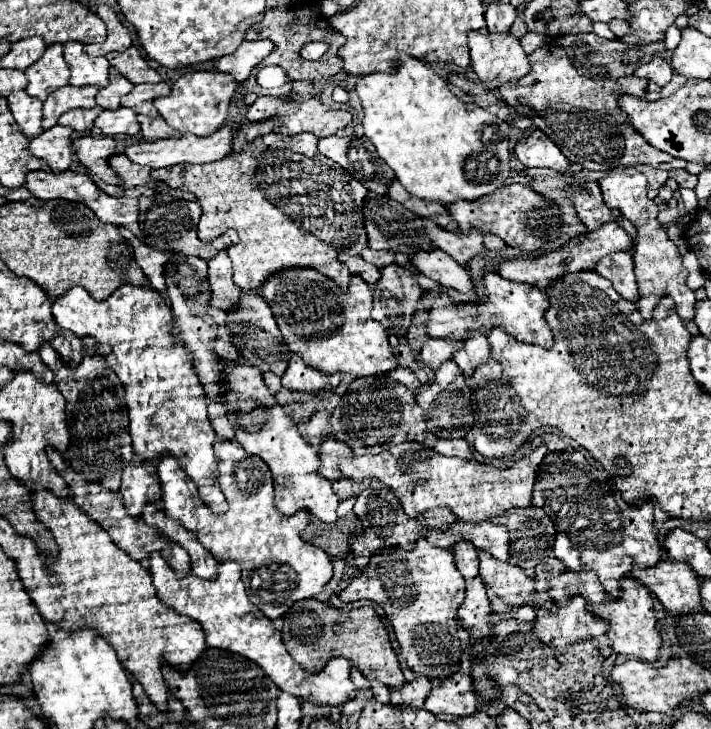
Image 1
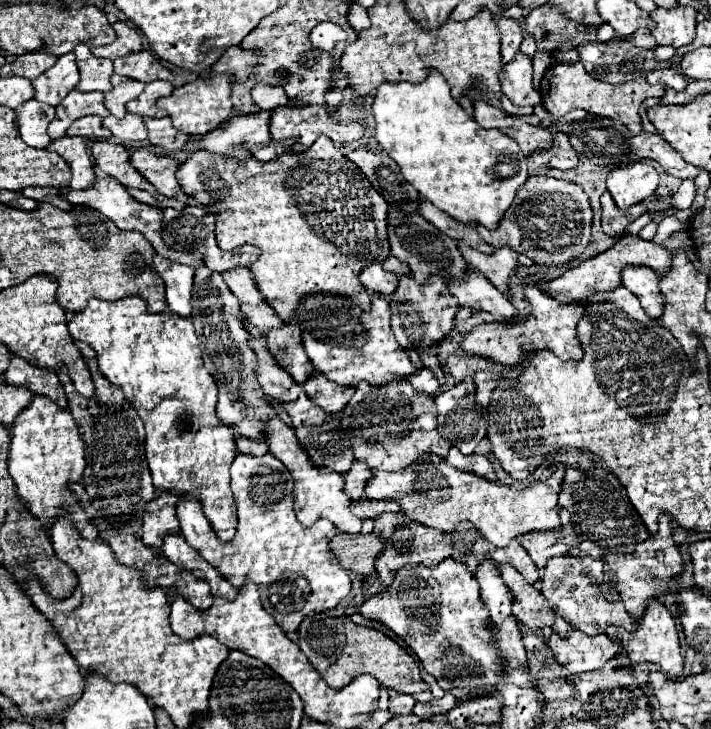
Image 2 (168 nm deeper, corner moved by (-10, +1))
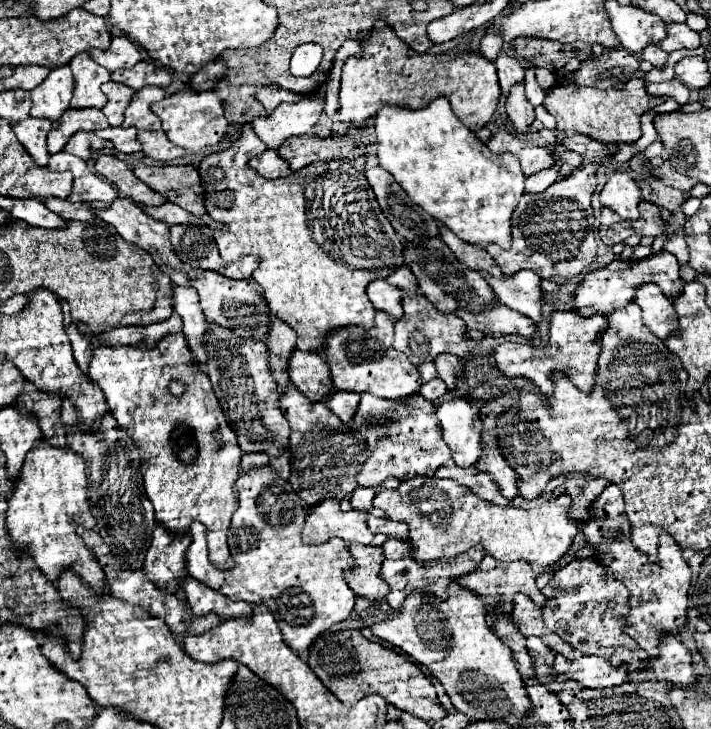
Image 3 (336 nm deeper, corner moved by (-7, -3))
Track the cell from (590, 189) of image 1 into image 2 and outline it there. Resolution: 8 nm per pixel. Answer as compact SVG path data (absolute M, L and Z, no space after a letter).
M603 193L601 205L603 205L603 221L601 221L601 225L603 225L605 235L609 235L609 237L621 237L621 233L625 231L625 227L627 227L633 219L637 219L639 215L645 213L645 205L643 205L643 203L633 205L633 207L627 209L627 211L621 211L621 209L615 205L615 201L613 201L613 197L611 197L609 193Z

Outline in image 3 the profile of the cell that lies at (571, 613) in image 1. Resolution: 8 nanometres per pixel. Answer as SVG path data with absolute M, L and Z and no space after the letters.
M556 653L554 669L568 679L576 679L584 687L612 687L626 681L626 671L612 667L606 657L596 655L582 655L568 661L564 655Z

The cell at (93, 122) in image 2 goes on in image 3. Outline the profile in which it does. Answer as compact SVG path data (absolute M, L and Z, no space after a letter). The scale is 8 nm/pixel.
M74 133L64 149L82 159L90 159L96 149L106 149L106 147L112 149L112 143L98 139L94 133Z

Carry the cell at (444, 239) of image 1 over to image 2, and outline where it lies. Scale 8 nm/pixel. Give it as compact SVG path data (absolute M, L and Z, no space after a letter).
M457 241L459 249L463 249L463 257L471 261L471 265L483 273L495 287L499 287L503 293L509 289L509 279L519 267L517 263L517 253L513 249L497 249L493 255L485 255L481 251L471 249L469 245L463 245Z

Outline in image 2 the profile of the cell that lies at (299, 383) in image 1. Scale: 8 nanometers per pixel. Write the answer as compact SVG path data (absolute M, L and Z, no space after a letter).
M315 373L307 383L303 383L305 393L311 397L311 401L319 407L323 407L327 413L339 413L349 403L355 389L347 389L341 385L335 385L333 381L327 381L327 377Z

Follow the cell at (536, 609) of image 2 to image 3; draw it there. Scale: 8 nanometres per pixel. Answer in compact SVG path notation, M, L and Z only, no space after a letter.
M516 593L512 605L514 605L514 607L512 607L512 619L514 619L514 623L518 625L520 633L526 635L526 637L528 637L528 635L536 635L536 637L540 637L550 649L556 649L556 645L558 645L562 639L544 625L540 607L536 607L536 605L532 603L532 599L526 597L524 593Z

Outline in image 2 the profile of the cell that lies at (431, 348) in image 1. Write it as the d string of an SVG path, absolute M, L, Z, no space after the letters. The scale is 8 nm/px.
M451 355L447 359L447 369L453 375L457 383L461 383L467 375L473 375L477 371L499 371L499 365L485 361L481 357L469 357L469 355Z

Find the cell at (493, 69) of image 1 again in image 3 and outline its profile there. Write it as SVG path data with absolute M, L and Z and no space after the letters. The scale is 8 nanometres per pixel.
M524 83L512 85L508 97L506 97L506 113L512 119L512 125L516 131L530 131L530 125L534 121L534 105L524 95Z

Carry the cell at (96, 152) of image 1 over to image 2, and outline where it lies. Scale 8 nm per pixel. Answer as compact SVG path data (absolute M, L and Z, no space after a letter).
M95 141L93 147L91 147L91 153L95 157L95 163L107 175L119 179L125 187L157 193L157 189L145 177L141 177L141 173L135 167L131 167L129 153L127 153L127 149L123 145L109 143L109 141Z

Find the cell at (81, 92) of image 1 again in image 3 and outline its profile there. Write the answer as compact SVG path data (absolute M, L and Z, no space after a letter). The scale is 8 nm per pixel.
M66 109L60 121L52 122L52 131L48 133L48 151L58 153L64 149L68 139L76 131L98 131L106 129L108 119L100 109Z

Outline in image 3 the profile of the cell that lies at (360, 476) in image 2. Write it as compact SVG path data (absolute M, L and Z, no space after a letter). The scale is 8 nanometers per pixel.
M358 485L354 491L352 491L352 497L350 497L350 505L354 509L360 509L360 511L370 511L372 509L372 487L362 487Z

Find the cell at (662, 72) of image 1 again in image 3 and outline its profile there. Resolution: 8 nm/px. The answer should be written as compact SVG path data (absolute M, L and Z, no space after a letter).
M672 79L672 81L666 81L666 83L648 83L646 85L646 91L650 95L660 95L660 97L672 97L676 99L680 105L688 103L688 87L684 83L680 83L678 79Z

